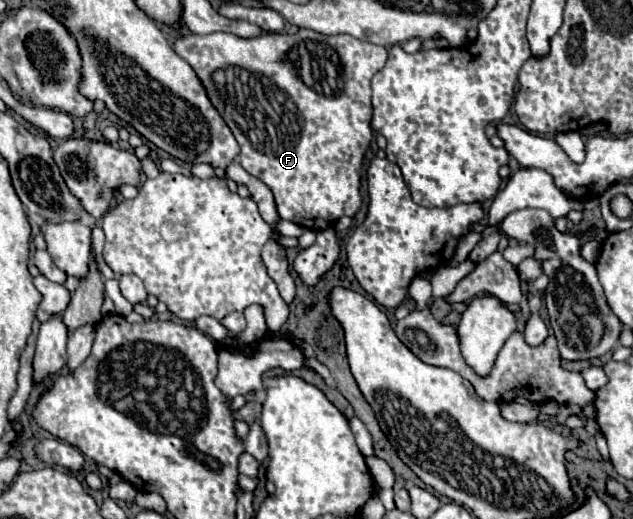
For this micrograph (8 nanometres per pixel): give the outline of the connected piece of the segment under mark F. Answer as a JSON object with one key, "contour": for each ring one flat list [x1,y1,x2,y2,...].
{"contour":[[300,28,296,34,262,34,258,38,238,38,234,34,226,34,226,32,216,32,216,34,208,34,208,36,198,36,198,34,190,34,180,38,174,44,174,50,194,68,194,72,198,74,198,78,202,80,210,102,214,104,214,108,220,112,220,116,224,118,224,122,228,124,228,128,232,130,236,142,240,144,240,154,238,154,238,162,240,166,256,176,258,180,262,180,274,194,276,200,276,208,282,220,290,220,298,226,304,226,308,230,314,232,322,232,326,228,330,228,330,224,334,224,336,220,340,220,342,216,354,216,362,204,360,198,360,170,362,170,362,158,366,152,366,146,372,140,372,90,370,90,370,80,372,76,384,68,386,64,386,48,384,46,376,46,370,42,362,42,356,40,348,34,336,34,336,36,326,36,326,34,318,34,314,30,308,28]]}

